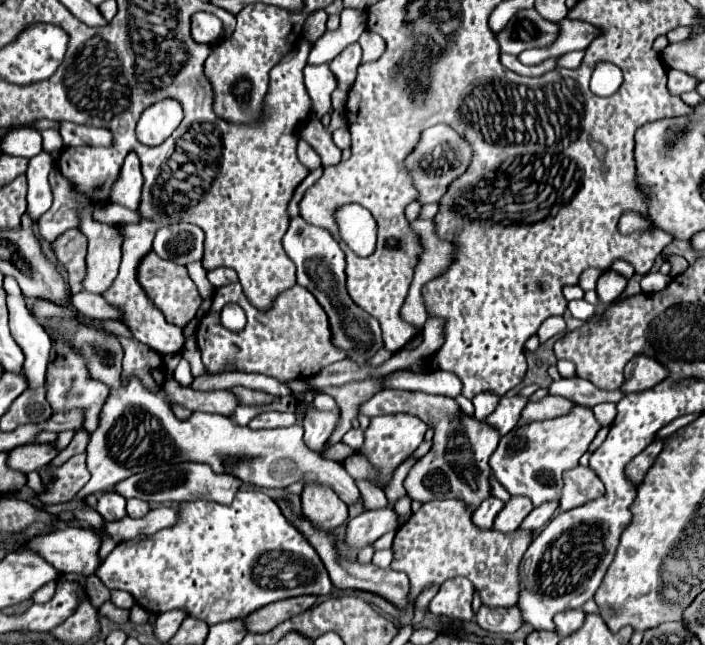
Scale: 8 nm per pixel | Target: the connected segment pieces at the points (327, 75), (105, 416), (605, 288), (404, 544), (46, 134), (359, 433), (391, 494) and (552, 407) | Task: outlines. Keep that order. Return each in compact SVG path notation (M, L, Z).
M307 65L305 67L305 87L313 101L313 119L321 119L331 111L331 93L337 87L337 79L331 73L329 65Z
M75 317L53 323L51 327L49 321L45 321L43 329L47 333L53 329L59 333L69 333L73 347L83 349L81 353L85 353L85 359L89 361L89 377L109 385L109 397L103 405L101 421L87 445L87 469L91 479L85 489L81 489L83 493L77 495L78 500L89 493L103 493L107 489L111 491L125 477L153 469L157 465L197 461L207 463L215 473L229 473L243 483L263 487L287 487L299 479L305 483L321 481L335 487L337 495L345 503L361 503L361 493L345 467L337 461L323 459L317 451L311 451L303 443L303 427L293 425L283 429L255 431L233 423L229 417L209 413L191 413L189 419L181 421L171 411L171 403L163 389L153 393L145 389L135 377L129 377L127 385L123 385L123 349L113 333L105 329L93 329Z
M605 271L597 283L597 295L603 303L613 303L623 295L627 287L627 279L617 271Z
M457 499L429 501L411 519L399 527L393 549L395 559L391 569L407 573L411 581L409 597L417 599L423 587L441 585L451 577L473 577L475 589L481 593L483 605L511 607L517 605L521 593L519 563L533 541L533 533L517 529L513 533L497 533L495 529L477 529L473 525L473 509Z
M45 129L41 131L43 135L43 149L49 153L51 149L61 149L63 147L63 141L61 141L61 135L57 129Z
M351 428L342 438L354 453L358 453L364 442L364 431L361 428Z
M410 458L401 464L394 472L392 479L384 486L383 491L389 499L389 505L395 505L397 499L401 499L405 495L405 487L403 482L408 475L408 472L418 459Z
M547 395L545 399L533 403L529 401L517 421L517 425L527 425L529 421L545 421L545 419L553 419L559 417L563 413L569 413L569 409L573 407L573 403L565 397L555 397L555 395Z

